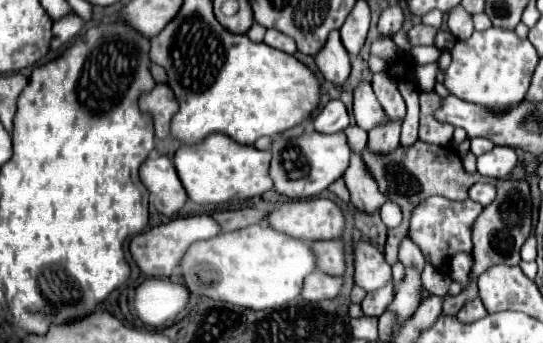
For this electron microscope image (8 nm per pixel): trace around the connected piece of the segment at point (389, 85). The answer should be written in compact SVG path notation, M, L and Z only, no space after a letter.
M385 72L383 74L373 74L371 86L373 86L373 92L375 92L379 104L383 106L383 110L389 118L397 118L397 120L405 118L405 110L407 110L405 100L399 94L397 82L391 80L389 74L385 74Z

